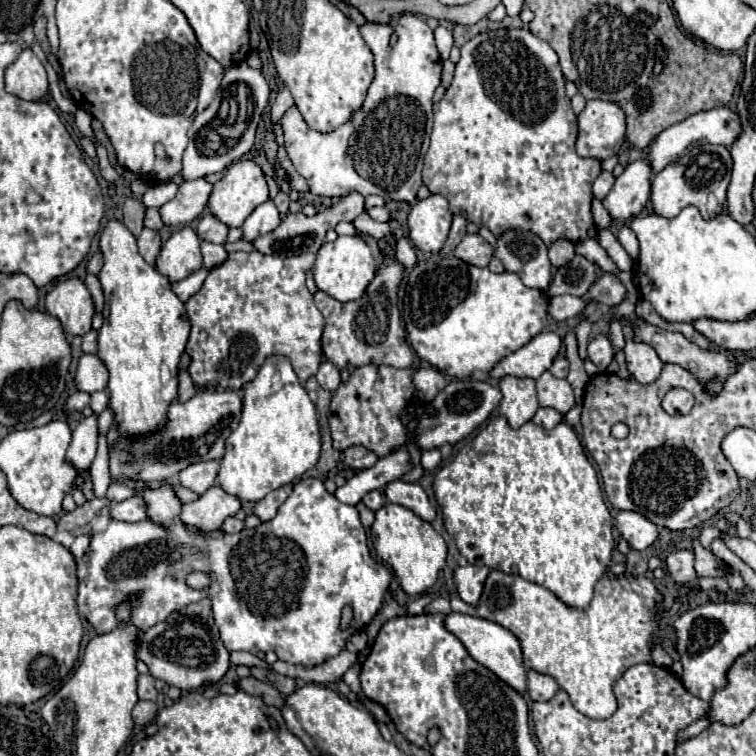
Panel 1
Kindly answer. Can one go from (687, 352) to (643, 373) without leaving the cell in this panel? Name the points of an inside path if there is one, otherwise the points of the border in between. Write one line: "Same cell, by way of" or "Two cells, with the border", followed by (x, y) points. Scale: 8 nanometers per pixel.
Two cells, with the border (631, 323), (634, 341), (650, 345), (665, 364)

